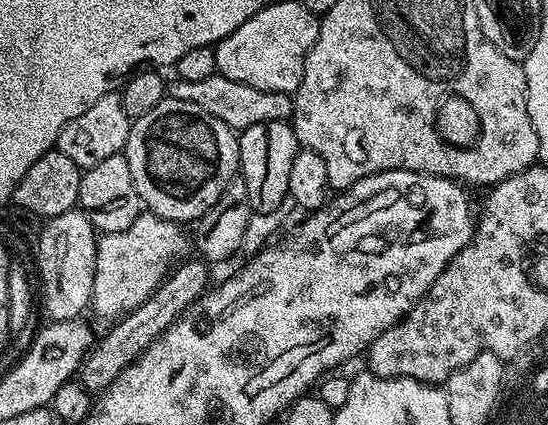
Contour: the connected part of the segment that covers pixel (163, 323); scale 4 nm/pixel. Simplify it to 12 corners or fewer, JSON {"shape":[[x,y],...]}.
{"shape":[[179,262],[80,368],[101,393],[204,294],[211,268]]}

